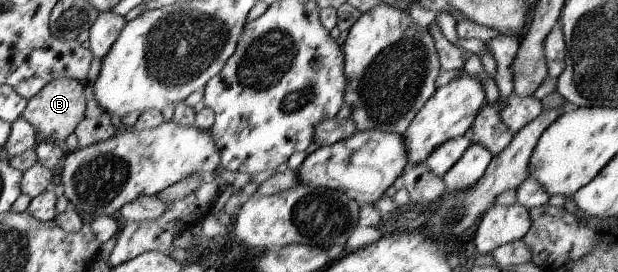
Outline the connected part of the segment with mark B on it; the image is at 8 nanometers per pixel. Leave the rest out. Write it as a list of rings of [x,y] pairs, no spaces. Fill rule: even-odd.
[[[71,78],[50,80],[34,97],[26,101],[25,108],[20,114],[21,118],[41,136],[39,140],[57,145],[63,143],[66,137],[74,132],[77,124],[84,118],[86,103],[83,85]]]

